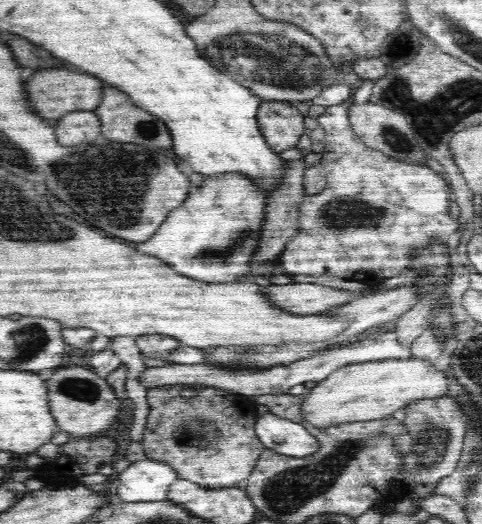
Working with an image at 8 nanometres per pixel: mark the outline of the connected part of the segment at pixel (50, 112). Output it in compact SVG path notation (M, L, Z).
M42 70L28 80L26 88L28 88L28 96L30 96L34 110L38 110L38 114L46 120L60 118L74 110L94 111L102 100L102 82L100 80L96 80L88 74L70 72L70 70Z

